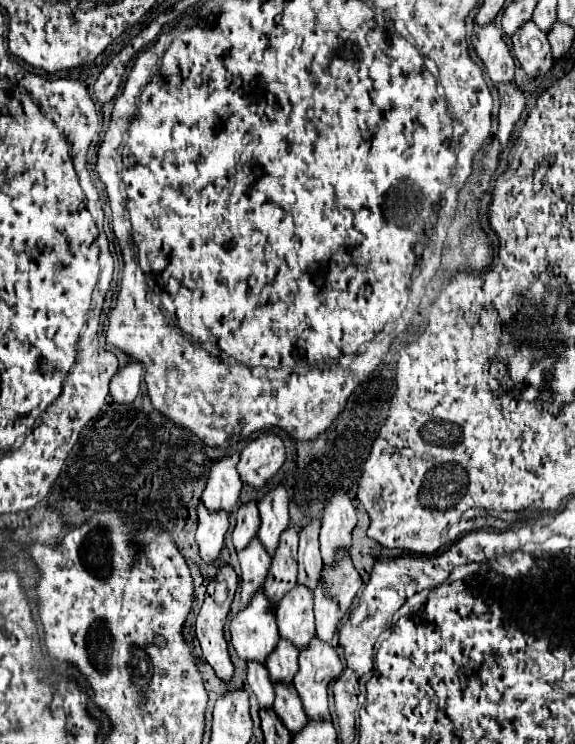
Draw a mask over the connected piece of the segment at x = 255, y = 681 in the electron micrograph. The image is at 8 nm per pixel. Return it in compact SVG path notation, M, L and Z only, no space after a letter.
M250 661L248 663L248 687L258 699L260 709L272 709L274 705L274 685L268 679L268 671L264 665Z

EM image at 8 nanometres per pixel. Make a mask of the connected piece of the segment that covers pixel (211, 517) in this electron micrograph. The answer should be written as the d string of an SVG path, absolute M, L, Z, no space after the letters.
M202 503L198 505L198 531L196 543L200 547L200 557L206 563L216 563L224 549L224 535L228 531L228 517L224 511L210 513Z

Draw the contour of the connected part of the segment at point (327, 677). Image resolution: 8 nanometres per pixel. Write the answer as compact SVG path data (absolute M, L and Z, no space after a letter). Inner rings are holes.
M312 639L300 655L300 671L294 687L310 721L332 721L328 711L328 685L342 673L342 663L330 643Z

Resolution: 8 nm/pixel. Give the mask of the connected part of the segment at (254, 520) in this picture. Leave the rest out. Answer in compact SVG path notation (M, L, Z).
M256 503L242 505L236 513L236 529L232 533L236 551L242 551L242 547L246 547L256 537L258 529L260 529L260 515Z

